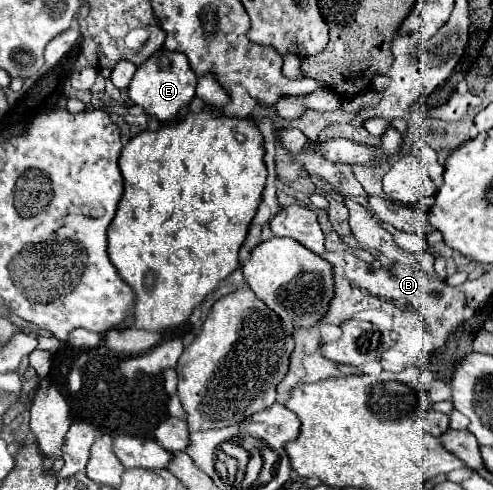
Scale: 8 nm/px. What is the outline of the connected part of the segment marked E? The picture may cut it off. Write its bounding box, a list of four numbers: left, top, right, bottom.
[127,48,197,122]

